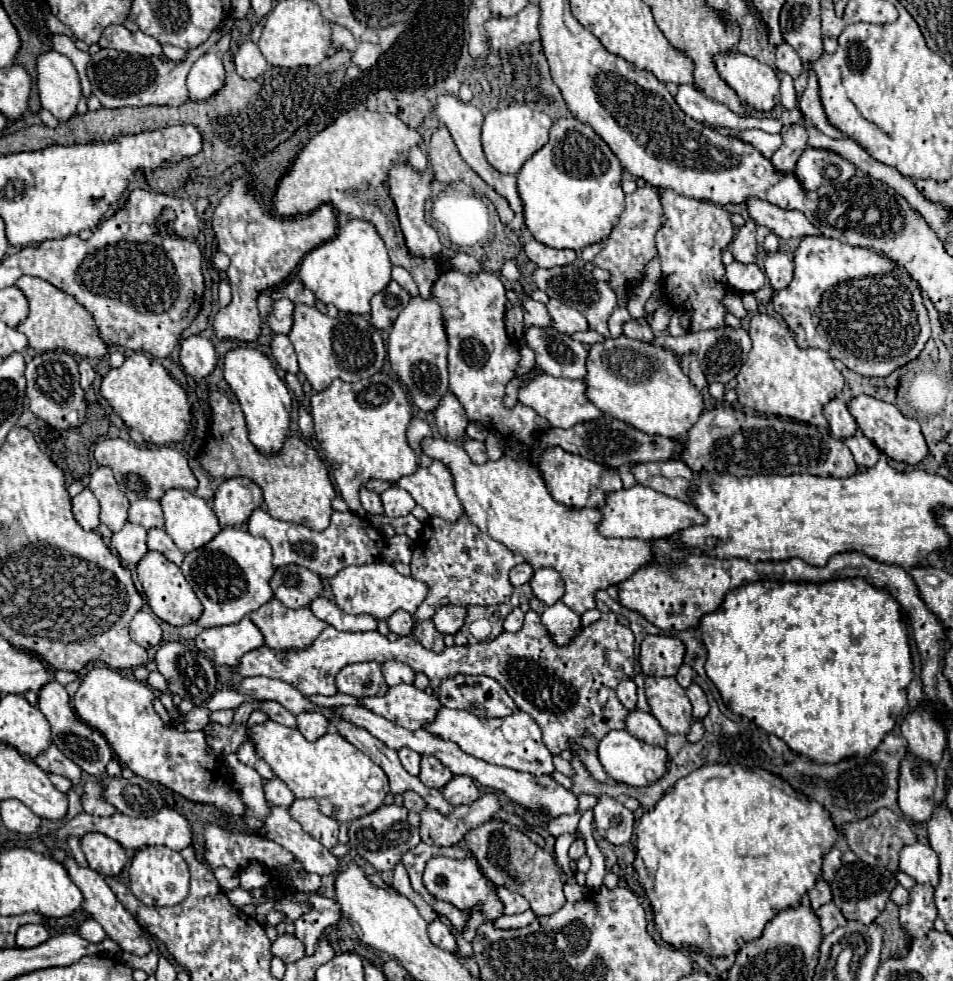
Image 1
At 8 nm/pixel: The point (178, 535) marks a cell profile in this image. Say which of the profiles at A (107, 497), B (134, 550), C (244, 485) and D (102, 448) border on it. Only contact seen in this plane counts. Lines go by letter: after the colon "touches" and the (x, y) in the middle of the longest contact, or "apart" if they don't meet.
A: apart
B: apart
C: touches (216, 516)
D: touches (174, 488)

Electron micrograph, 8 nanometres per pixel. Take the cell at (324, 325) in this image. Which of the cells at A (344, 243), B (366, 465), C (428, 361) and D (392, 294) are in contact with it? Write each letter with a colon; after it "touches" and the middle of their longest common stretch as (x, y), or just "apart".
A: touches (353, 313)
B: touches (346, 381)
C: touches (386, 351)
D: touches (372, 324)

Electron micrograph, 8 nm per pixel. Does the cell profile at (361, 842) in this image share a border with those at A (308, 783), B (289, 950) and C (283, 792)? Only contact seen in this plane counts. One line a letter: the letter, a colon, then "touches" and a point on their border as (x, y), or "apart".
A: touches (367, 813)
B: apart
C: apart

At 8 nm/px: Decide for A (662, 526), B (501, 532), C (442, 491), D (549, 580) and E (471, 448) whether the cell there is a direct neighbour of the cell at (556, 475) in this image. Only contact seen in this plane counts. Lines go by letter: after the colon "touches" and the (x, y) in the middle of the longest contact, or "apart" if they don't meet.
A: touches (610, 493)
B: touches (555, 499)
C: apart
D: apart
E: apart

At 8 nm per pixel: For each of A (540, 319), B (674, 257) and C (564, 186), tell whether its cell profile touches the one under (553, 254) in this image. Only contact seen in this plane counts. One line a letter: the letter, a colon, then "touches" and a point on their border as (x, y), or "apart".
A: apart
B: apart
C: touches (552, 247)

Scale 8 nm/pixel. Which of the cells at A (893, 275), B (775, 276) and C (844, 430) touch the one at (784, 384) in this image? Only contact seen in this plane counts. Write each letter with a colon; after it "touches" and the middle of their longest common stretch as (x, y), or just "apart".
A: touches (809, 347)
B: apart
C: touches (824, 406)

